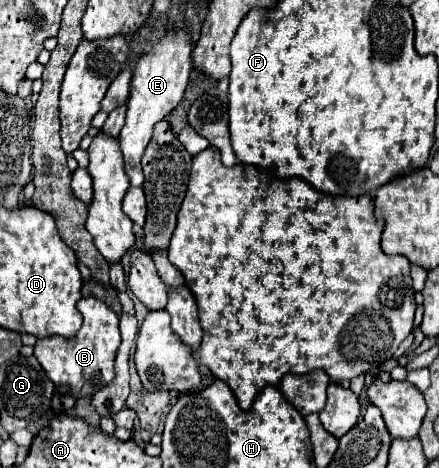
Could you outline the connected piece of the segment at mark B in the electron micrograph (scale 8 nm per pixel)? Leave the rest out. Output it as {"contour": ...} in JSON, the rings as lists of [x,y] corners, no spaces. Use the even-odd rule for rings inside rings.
{"contour":[[[89,297],[77,303],[77,309],[83,315],[83,327],[73,339],[45,337],[35,343],[35,357],[45,369],[47,377],[55,383],[55,389],[67,387],[67,395],[81,399],[95,395],[99,389],[109,385],[115,379],[115,357],[121,345],[119,335],[119,317],[99,299]]]}

